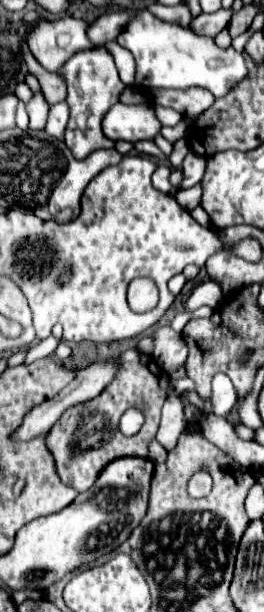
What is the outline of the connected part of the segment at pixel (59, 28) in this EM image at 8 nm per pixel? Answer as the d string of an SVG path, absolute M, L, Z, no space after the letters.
M62 17L56 21L40 19L28 31L28 47L36 61L50 73L58 73L60 67L78 51L90 49L92 43L86 37L88 25L82 19Z

